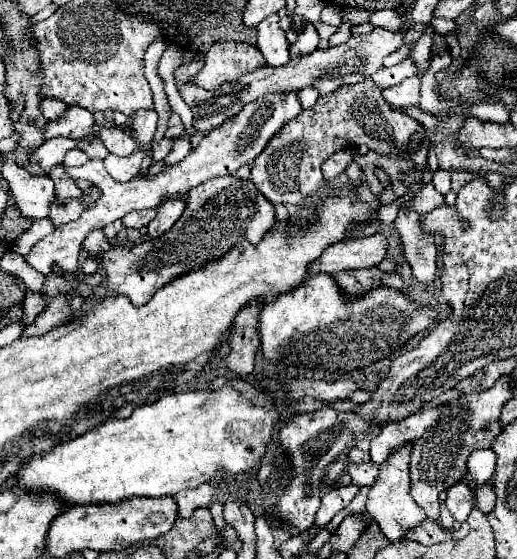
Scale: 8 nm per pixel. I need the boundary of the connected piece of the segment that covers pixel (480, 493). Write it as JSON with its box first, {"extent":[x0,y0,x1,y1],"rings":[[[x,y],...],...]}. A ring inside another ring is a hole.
{"extent":[475,483,495,513],"rings":[[[485,483],[477,489],[475,493],[475,499],[477,499],[477,507],[483,509],[485,513],[491,513],[495,509],[495,491],[493,491],[493,485]]]}

